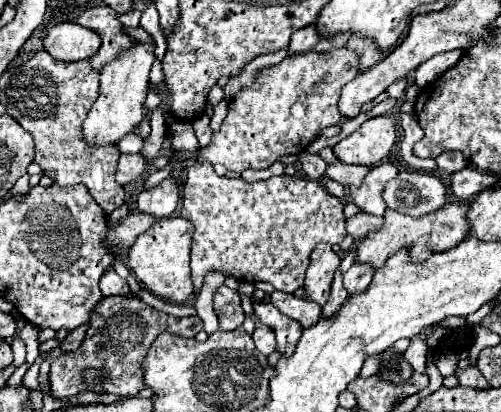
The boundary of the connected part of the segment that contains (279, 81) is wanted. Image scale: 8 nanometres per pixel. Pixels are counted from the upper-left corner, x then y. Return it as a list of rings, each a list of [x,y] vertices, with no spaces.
[[[342,46],[334,52],[304,52],[284,58],[280,64],[274,64],[270,68],[262,68],[254,82],[246,88],[242,88],[228,106],[228,116],[224,118],[220,130],[212,136],[212,142],[206,148],[200,148],[198,162],[212,162],[212,164],[224,164],[230,172],[244,172],[248,168],[252,170],[264,170],[272,166],[282,156],[292,156],[304,150],[316,136],[318,130],[324,126],[334,126],[342,122],[342,116],[338,112],[338,98],[340,90],[356,78],[360,72],[358,62],[360,54],[350,50],[348,46]]]

